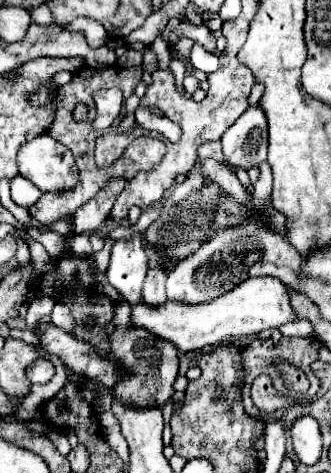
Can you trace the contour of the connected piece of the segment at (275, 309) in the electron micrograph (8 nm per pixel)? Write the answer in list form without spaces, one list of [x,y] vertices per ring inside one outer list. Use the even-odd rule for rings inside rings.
[[[252,277],[216,301],[200,305],[178,301],[166,301],[158,307],[150,307],[144,301],[132,305],[134,327],[144,327],[160,339],[172,341],[180,351],[198,351],[212,345],[234,343],[238,337],[256,335],[264,329],[278,329],[296,319],[298,313],[290,301],[290,287],[278,277]]]

